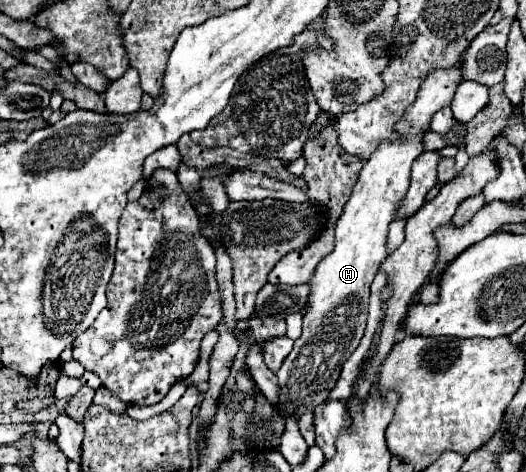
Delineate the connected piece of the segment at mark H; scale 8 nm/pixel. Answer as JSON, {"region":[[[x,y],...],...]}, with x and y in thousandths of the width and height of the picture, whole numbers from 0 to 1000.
{"region":[[[875,133],[856,138],[852,146],[825,146],[798,180],[791,214],[776,222],[768,256],[753,265],[760,290],[753,299],[730,299],[715,324],[692,341],[692,358],[669,405],[669,417],[662,422],[654,451],[639,472],[639,523],[608,553],[601,578],[586,595],[589,642],[578,659],[578,706],[559,722],[555,748],[525,790],[532,807],[529,867],[536,867],[540,883],[570,883],[620,850],[624,833],[635,824],[646,799],[650,773],[684,731],[696,697],[703,604],[730,544],[738,544],[738,477],[753,464],[753,443],[776,405],[779,354],[791,333],[806,324],[802,294],[817,278],[821,248],[837,231],[856,227],[859,206],[878,172]]]}

